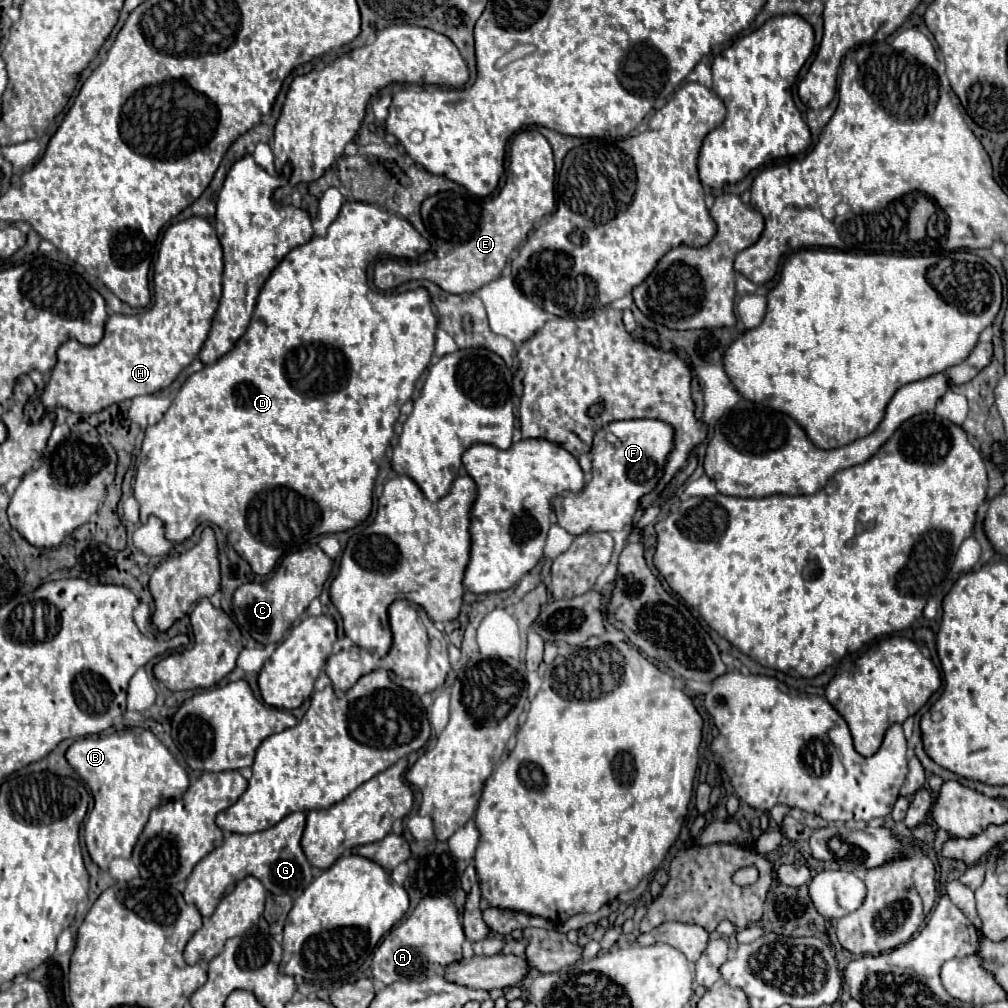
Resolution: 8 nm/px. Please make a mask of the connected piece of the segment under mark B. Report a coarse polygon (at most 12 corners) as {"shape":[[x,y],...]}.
{"shape":[[142,727],[75,740],[91,860],[131,858],[185,768]]}

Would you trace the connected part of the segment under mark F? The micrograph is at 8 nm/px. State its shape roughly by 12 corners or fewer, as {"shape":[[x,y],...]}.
{"shape":[[621,420],[593,436],[591,482],[557,496],[569,534],[633,524],[673,428]]}

